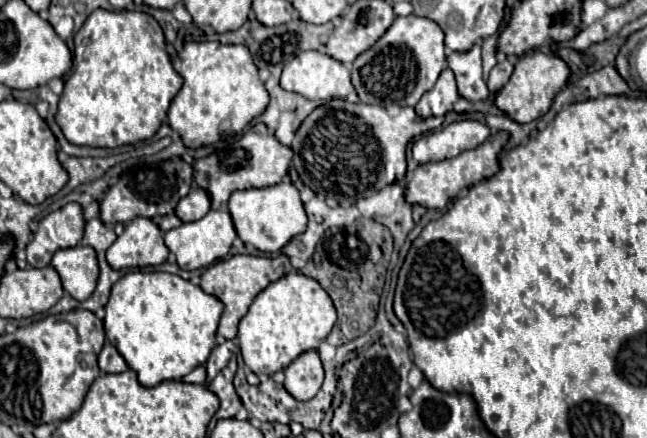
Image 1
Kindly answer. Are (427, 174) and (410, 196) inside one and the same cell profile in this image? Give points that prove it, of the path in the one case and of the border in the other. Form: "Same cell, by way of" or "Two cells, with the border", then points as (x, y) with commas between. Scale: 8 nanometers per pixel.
Same cell, by way of (414, 183)

